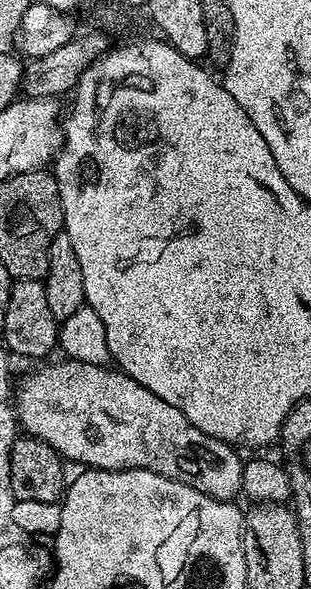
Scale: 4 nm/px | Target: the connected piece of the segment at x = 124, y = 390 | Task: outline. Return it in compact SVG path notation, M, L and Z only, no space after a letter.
M65 357L59 363L47 362L38 365L31 375L26 375L16 383L16 414L21 427L27 436L44 441L56 449L63 460L82 463L83 468L99 471L127 471L128 469L144 469L152 473L160 473L160 477L168 477L172 481L180 481L200 493L213 499L234 501L242 495L241 455L231 444L220 441L216 437L208 437L176 405L168 405L156 393L152 393L144 385L140 385L123 371L111 369L109 366L97 367L84 361L76 361Z

